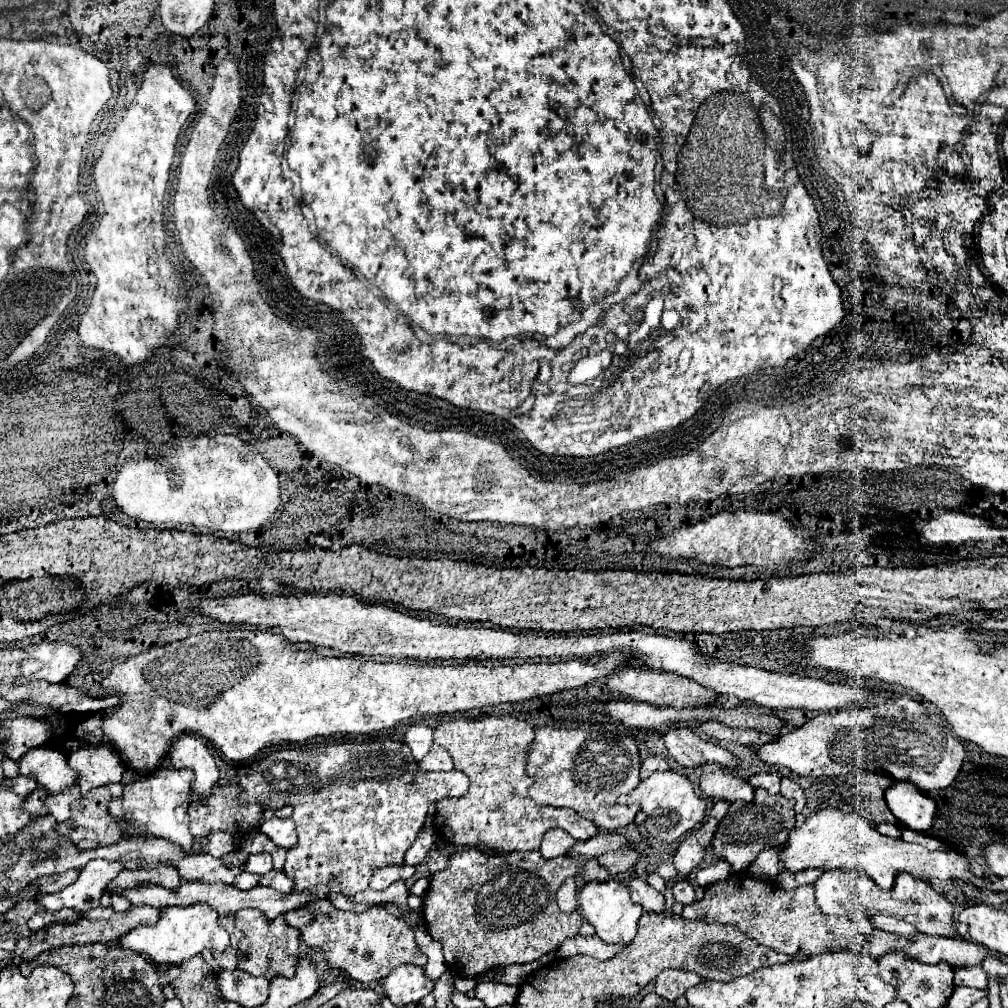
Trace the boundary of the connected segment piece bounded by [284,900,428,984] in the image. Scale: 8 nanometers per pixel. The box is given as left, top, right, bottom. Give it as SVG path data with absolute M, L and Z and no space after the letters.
M314 900L312 904L286 912L284 920L300 930L304 942L310 948L322 950L330 966L344 970L352 980L362 984L382 980L400 964L424 966L428 962L426 954L420 952L414 940L414 930L404 920L394 918L392 914L388 914L384 908L378 906L358 914L358 912L336 910L330 904L330 900Z

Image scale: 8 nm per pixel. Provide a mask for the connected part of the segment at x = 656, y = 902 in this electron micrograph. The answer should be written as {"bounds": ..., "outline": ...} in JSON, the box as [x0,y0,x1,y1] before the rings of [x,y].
{"bounds":[626,878,664,912],"outline":[[[634,878],[626,882],[630,886],[632,900],[640,904],[646,912],[664,912],[664,894],[656,892],[648,882]]]}

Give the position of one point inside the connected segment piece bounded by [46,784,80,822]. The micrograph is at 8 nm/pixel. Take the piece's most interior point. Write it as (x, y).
(58, 805)

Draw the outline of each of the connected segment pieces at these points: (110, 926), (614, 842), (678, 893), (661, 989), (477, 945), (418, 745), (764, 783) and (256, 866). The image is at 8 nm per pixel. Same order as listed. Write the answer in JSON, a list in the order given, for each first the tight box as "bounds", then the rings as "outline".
[{"bounds":[22,906,160,960],"outline":[[[130,906],[128,912],[124,914],[112,914],[112,918],[108,920],[88,920],[82,918],[78,922],[54,922],[50,926],[44,926],[44,934],[46,936],[36,936],[36,932],[30,936],[30,948],[26,952],[22,952],[22,960],[34,960],[38,954],[42,954],[44,950],[54,950],[66,944],[108,944],[120,936],[124,936],[124,932],[136,928],[136,924],[156,924],[156,920],[160,918],[160,908],[154,906]]]},{"bounds":[568,834,626,856],"outline":[[[598,834],[586,842],[576,842],[572,846],[572,852],[568,852],[568,856],[602,856],[606,852],[614,852],[626,846],[626,838],[620,834]]]},{"bounds":[672,880,696,904],"outline":[[[680,880],[680,882],[676,882],[674,884],[674,888],[672,888],[672,892],[674,892],[674,898],[676,898],[676,902],[680,902],[680,904],[692,904],[696,898],[694,898],[694,884],[690,882],[690,880]]]},{"bounds":[654,970,702,1002],"outline":[[[664,970],[654,984],[654,992],[670,1002],[674,1002],[676,998],[684,996],[684,992],[690,986],[700,984],[702,978],[696,976],[694,972],[680,972],[680,970]]]},{"bounds":[424,848,582,978],"outline":[[[476,848],[457,851],[450,856],[450,866],[444,872],[436,872],[430,880],[430,888],[424,900],[426,930],[434,940],[444,946],[444,958],[448,972],[460,978],[478,978],[498,966],[524,964],[538,960],[542,954],[558,950],[566,938],[578,934],[582,916],[568,916],[556,904],[556,892],[570,876],[580,874],[576,860],[544,860],[540,854],[530,858],[530,852],[512,852],[506,856],[486,856]]]},{"bounds":[406,724,434,762],"outline":[[[414,724],[408,732],[406,732],[406,744],[408,744],[408,748],[412,750],[412,756],[420,762],[426,754],[428,754],[428,750],[432,748],[432,744],[434,744],[434,730],[432,728],[428,728],[428,726],[422,726],[422,724]]]},{"bounds":[748,772,780,794],"outline":[[[762,772],[762,774],[754,774],[748,778],[748,782],[754,788],[764,788],[770,794],[778,794],[780,792],[780,776],[774,772]]]},{"bounds":[246,852,272,874],"outline":[[[262,852],[262,854],[254,854],[248,858],[246,862],[246,872],[250,874],[266,874],[272,870],[272,856],[268,852]]]}]

